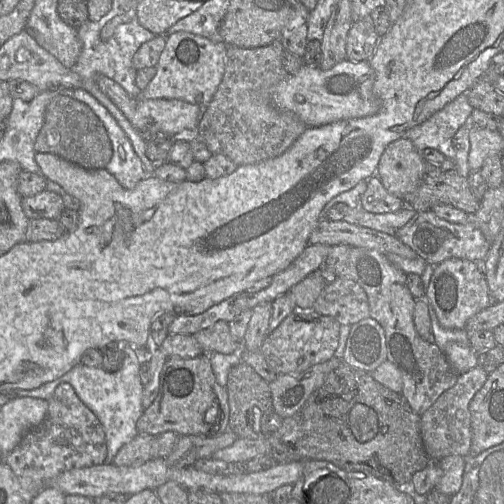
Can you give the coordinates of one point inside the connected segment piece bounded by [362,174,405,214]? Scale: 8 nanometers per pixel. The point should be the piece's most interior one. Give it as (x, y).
(376, 199)

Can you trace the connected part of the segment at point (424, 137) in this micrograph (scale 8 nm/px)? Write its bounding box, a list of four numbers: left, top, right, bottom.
[404,94,474,160]

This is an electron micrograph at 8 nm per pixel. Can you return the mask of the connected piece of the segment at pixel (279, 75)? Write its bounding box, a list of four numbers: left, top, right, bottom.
[198,40,308,166]

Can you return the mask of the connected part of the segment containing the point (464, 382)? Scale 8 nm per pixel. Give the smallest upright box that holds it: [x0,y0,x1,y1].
[421,365,489,461]

